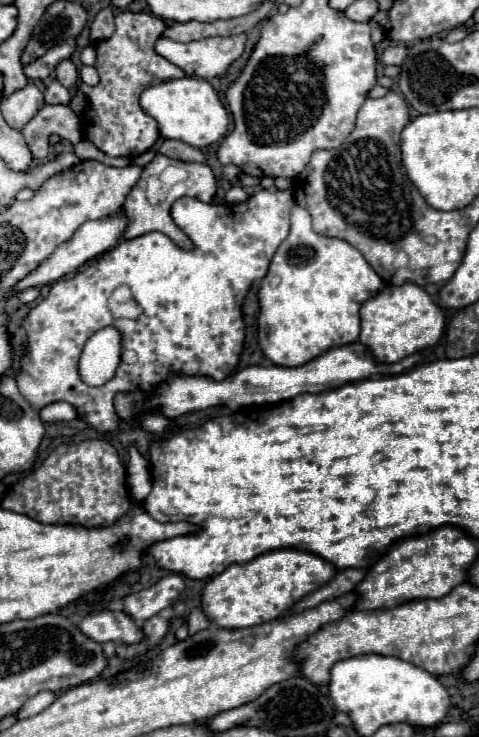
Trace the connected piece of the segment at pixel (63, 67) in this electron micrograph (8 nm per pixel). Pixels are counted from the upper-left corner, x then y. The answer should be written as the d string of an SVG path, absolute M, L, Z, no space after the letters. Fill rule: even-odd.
M60 61L56 67L56 79L66 89L74 89L78 85L78 69L72 61Z

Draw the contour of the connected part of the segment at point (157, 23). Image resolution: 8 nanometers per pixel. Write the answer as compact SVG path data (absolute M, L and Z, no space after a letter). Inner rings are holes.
M124 11L116 15L114 23L116 31L112 33L112 37L96 43L98 59L94 67L98 69L100 83L94 87L86 83L78 85L78 91L88 101L88 107L80 115L82 135L110 157L134 159L136 155L148 151L160 137L158 123L150 115L146 115L138 103L142 87L180 79L184 77L184 71L154 53L154 41L164 31L164 21L160 17L154 17L152 13Z

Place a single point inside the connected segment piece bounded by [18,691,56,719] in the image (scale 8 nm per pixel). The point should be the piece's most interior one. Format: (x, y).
(33, 706)

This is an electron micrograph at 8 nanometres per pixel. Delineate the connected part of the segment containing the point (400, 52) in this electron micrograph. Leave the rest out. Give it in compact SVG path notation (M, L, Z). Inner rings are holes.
M396 45L396 47L388 47L382 53L382 65L400 65L406 57L406 47L404 45Z

